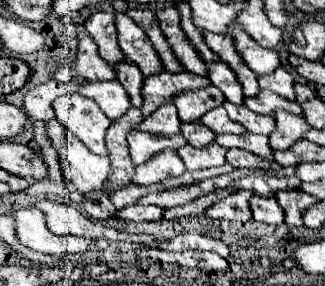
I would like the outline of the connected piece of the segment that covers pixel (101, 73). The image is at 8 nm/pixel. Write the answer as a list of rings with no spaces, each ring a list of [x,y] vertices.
[[[85,30],[77,32],[77,54],[69,64],[61,64],[55,72],[53,78],[59,82],[71,82],[75,78],[83,78],[83,80],[115,80],[115,70],[111,64],[107,64],[103,58],[99,58],[97,54],[97,44],[87,36]]]

